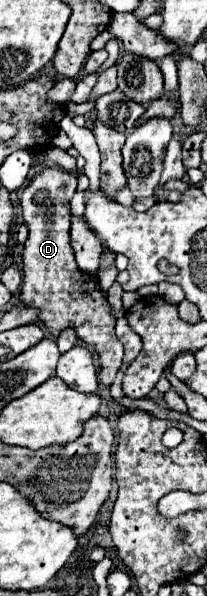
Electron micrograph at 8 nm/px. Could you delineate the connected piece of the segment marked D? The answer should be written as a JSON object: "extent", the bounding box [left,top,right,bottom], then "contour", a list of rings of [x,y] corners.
{"extent":[20,166,124,386],"contour":[[[44,166],[24,188],[22,192],[22,214],[28,224],[30,236],[24,244],[24,282],[20,300],[26,306],[40,308],[40,320],[48,326],[52,336],[58,336],[64,328],[72,326],[80,340],[96,348],[100,356],[102,378],[100,382],[110,386],[116,372],[120,370],[124,346],[114,334],[116,318],[112,316],[110,304],[104,300],[100,284],[94,276],[80,272],[74,250],[70,246],[70,210],[68,202],[72,200],[78,186],[78,172],[66,172],[60,168]]]}

